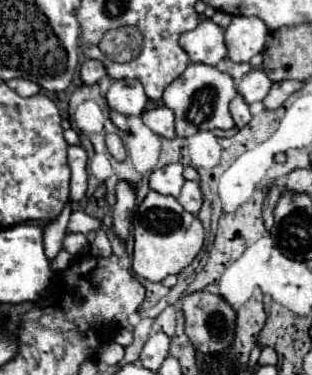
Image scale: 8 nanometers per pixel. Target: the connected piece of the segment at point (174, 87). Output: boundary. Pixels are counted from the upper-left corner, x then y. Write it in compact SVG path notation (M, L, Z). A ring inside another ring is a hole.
M191 63L185 73L175 79L163 93L163 103L175 113L175 129L179 137L191 137L205 129L231 129L235 123L229 113L229 101L237 95L233 77L203 63Z

